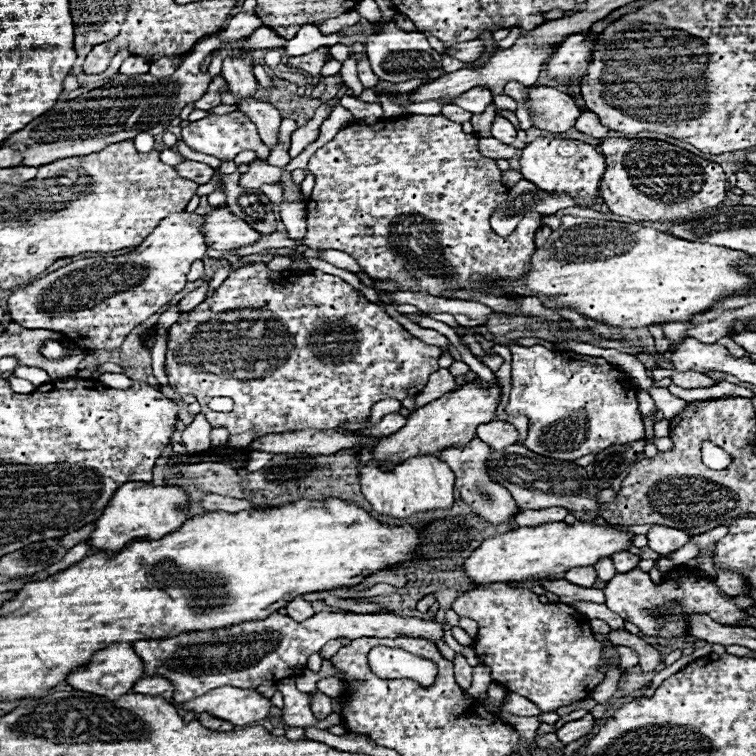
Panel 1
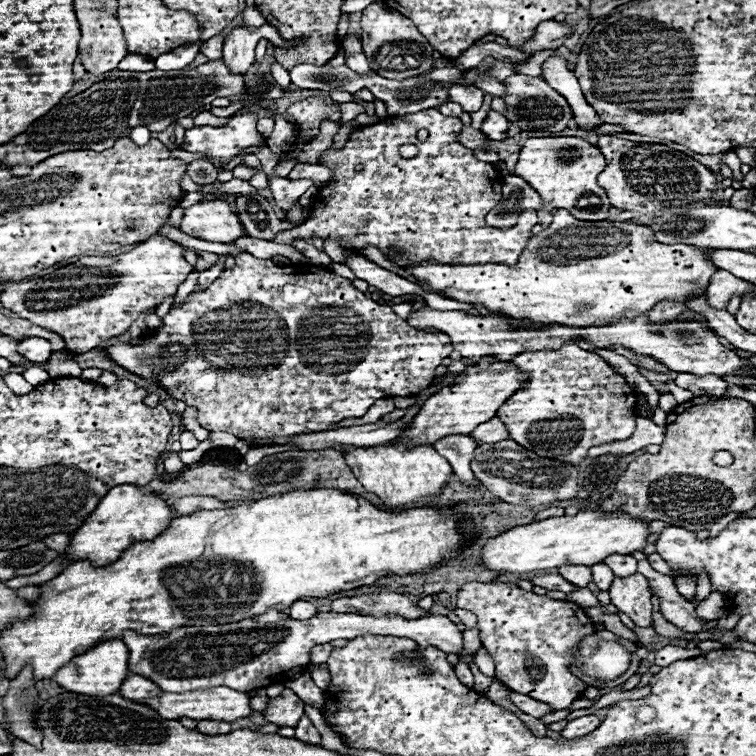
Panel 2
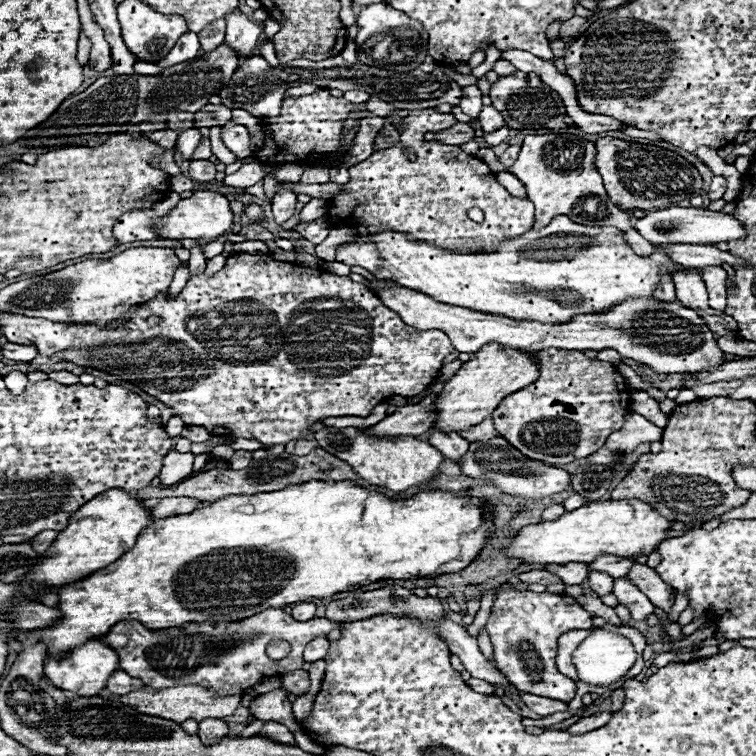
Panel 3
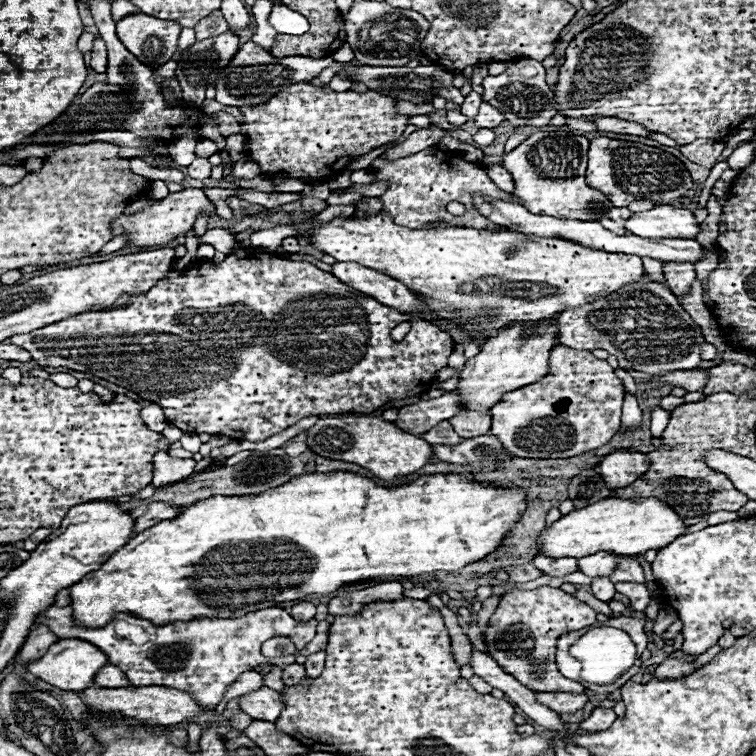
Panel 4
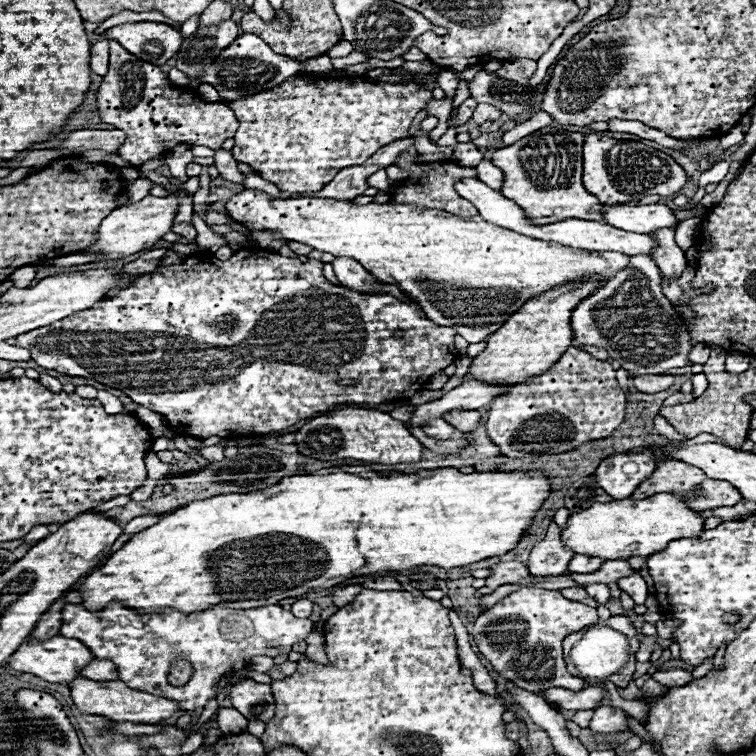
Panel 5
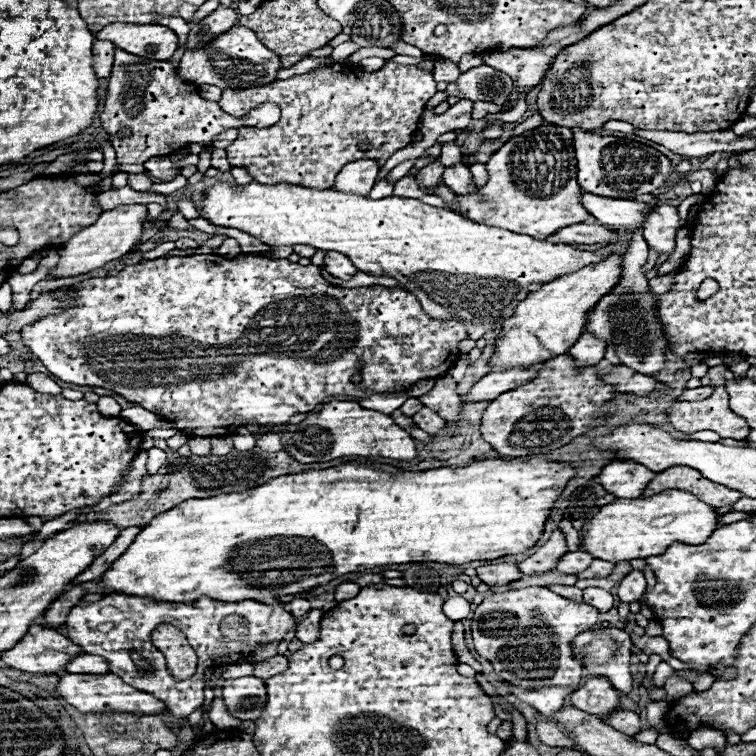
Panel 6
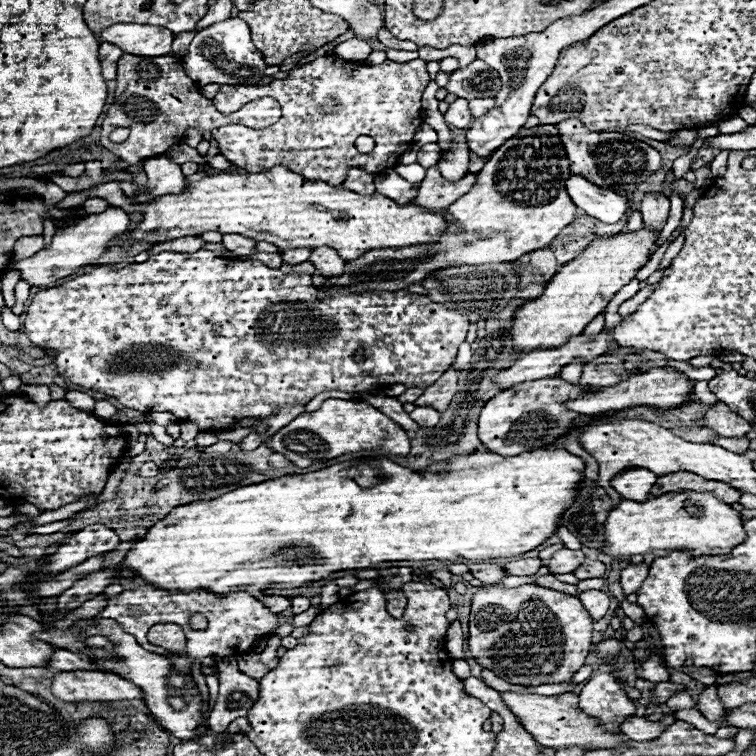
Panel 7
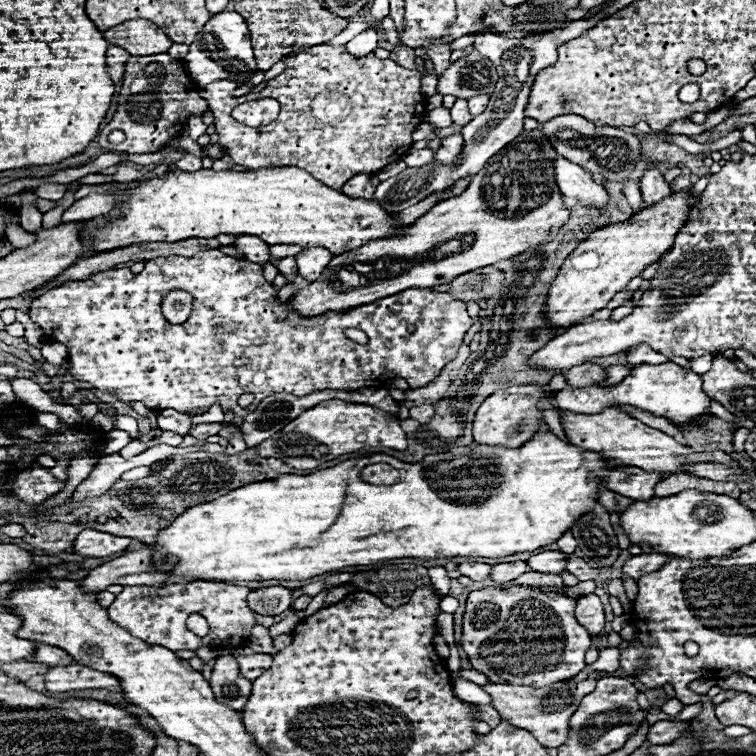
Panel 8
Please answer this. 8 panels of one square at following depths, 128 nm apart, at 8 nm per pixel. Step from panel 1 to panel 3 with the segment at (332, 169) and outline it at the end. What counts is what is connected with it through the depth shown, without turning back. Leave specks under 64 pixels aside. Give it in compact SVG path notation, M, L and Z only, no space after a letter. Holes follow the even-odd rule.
M418 110L422 114L408 114L404 118L404 132L400 134L400 142L388 150L378 150L370 158L366 158L360 164L354 164L350 168L350 182L344 184L348 192L342 192L334 196L328 202L328 218L332 224L346 222L340 220L340 212L350 212L350 222L366 222L368 232L380 232L380 230L396 230L396 232L408 232L416 240L440 246L440 248L460 248L460 250L494 250L502 240L516 238L524 232L528 232L534 224L534 204L530 204L528 198L512 198L506 188L502 188L494 174L488 170L488 166L462 152L458 146L448 146L440 142L424 142L422 134L430 128L450 128L450 124L456 124L456 118L452 114L440 114L436 110ZM408 152L416 154L416 160L408 160ZM468 208L480 208L484 212L484 222L474 222L468 218Z

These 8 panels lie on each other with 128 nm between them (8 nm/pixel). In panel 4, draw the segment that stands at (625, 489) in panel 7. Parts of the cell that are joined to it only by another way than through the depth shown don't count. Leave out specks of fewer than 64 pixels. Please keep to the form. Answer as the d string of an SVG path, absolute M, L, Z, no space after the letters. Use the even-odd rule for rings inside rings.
M616 450L598 464L600 476L610 490L626 488L626 484L632 484L650 468L650 458L640 452L630 452L630 450Z

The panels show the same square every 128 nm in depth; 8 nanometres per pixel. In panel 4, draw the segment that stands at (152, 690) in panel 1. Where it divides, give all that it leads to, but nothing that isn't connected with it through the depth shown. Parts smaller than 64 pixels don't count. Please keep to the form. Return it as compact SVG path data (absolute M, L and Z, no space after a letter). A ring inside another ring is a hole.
M106 664L104 668L100 668L98 674L94 676L94 682L104 688L122 688L122 686L130 684L126 680L126 674L120 668L114 668L112 664Z

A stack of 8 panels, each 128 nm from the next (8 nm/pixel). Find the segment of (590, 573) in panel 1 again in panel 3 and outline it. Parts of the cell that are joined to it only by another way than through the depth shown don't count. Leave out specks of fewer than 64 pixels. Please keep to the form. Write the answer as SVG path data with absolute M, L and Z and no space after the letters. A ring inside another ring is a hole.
M570 562L570 564L564 564L564 566L546 564L544 570L556 574L564 584L582 584L586 580L586 576L588 576L586 564L578 564L578 562Z

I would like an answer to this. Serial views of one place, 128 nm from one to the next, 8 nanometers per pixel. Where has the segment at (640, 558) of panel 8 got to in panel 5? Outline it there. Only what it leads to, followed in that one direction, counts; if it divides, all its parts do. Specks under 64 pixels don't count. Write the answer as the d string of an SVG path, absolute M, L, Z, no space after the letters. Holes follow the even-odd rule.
M636 572L634 576L626 576L626 578L620 578L618 580L618 586L622 592L626 592L636 604L644 604L646 600L646 594L648 594L648 586L644 582L644 578Z

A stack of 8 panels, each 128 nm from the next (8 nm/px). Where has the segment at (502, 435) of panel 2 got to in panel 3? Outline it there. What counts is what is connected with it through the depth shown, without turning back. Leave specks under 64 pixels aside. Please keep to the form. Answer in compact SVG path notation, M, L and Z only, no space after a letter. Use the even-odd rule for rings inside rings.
M486 418L482 424L476 424L474 428L470 428L470 430L462 430L462 432L458 432L458 434L460 434L462 438L470 440L470 442L486 442L486 440L498 436L498 432L494 430L492 418Z

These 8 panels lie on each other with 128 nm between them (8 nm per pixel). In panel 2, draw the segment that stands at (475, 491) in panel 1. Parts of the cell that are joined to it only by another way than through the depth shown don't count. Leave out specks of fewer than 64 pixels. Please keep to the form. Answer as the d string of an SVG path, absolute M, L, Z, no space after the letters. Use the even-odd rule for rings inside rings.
M446 436L446 438L438 440L438 442L434 442L432 446L436 448L436 452L440 456L444 456L450 462L456 478L462 484L478 486L478 482L474 480L474 474L470 470L472 452L478 446L476 440L470 440L470 436Z

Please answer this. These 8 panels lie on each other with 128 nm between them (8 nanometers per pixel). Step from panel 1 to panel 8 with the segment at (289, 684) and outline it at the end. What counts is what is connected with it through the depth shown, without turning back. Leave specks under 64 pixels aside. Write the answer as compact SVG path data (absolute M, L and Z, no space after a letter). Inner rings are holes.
M232 654L216 658L216 664L212 668L212 678L210 678L210 686L216 694L216 700L240 712L250 696L250 684L252 682L240 674L238 662L234 660Z

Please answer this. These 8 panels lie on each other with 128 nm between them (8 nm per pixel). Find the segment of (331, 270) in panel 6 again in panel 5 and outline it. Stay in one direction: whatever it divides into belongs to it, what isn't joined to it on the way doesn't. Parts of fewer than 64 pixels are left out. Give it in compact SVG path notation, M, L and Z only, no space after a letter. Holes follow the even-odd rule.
M334 258L332 260L334 274L340 280L342 286L348 286L358 292L368 292L368 290L378 290L384 286L382 282L376 282L372 274L368 274L356 260L350 258Z

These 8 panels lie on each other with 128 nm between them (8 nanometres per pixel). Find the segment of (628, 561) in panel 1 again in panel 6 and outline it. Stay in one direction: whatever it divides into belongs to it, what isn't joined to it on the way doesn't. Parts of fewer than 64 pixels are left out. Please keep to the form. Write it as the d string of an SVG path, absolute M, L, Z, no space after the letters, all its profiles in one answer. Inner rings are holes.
M578 550L578 552L566 552L560 558L556 570L562 572L562 574L578 574L582 568L590 566L590 560L594 560L594 558L588 552L582 552L582 550Z

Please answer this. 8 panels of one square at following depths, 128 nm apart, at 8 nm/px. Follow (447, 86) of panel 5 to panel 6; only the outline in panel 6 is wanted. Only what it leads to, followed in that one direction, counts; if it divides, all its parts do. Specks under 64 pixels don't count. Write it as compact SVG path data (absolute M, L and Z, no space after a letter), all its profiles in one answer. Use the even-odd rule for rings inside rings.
M440 58L440 60L434 62L432 74L434 74L434 80L436 80L436 82L442 82L442 80L444 80L444 82L454 82L454 80L460 76L460 69L456 62Z

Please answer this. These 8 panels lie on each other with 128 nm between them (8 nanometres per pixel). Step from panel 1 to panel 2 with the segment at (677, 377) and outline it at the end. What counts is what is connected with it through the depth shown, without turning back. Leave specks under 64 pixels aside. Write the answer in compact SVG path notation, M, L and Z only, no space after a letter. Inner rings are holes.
M678 374L674 382L680 388L690 390L694 396L724 396L730 386L720 376L696 376L696 374Z

